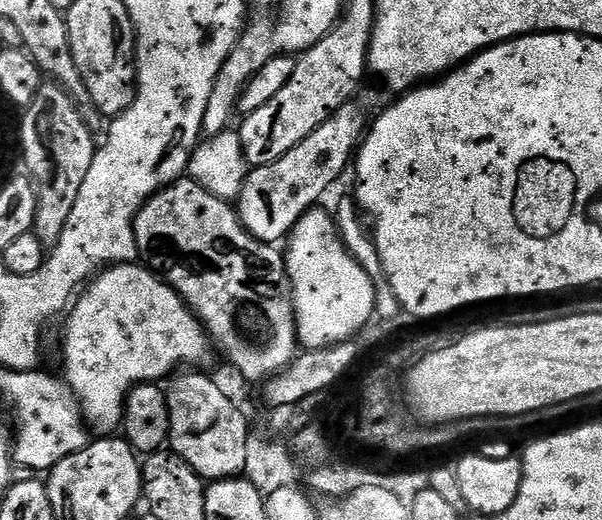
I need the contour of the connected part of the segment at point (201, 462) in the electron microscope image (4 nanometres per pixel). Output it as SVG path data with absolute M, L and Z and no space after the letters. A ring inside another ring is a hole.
M201 370L182 371L172 381L174 384L168 385L171 414L169 444L172 451L182 456L206 482L240 477L247 466L251 424L245 421L240 406L211 377L197 371Z

